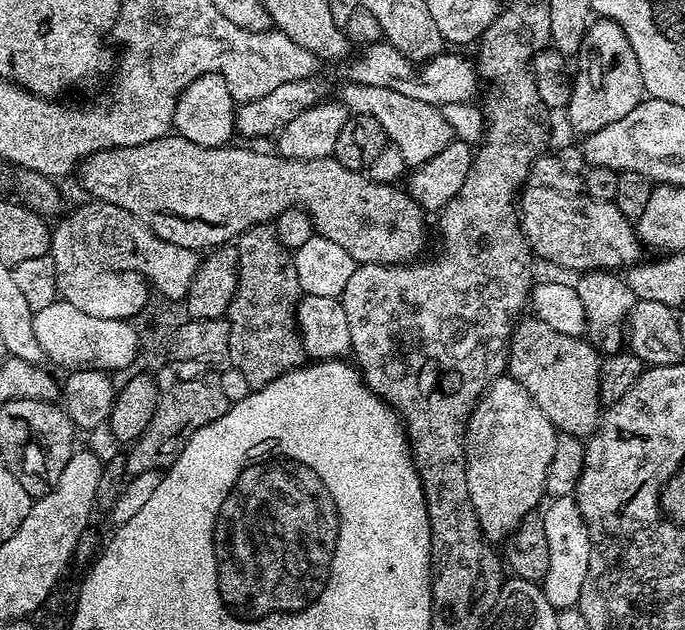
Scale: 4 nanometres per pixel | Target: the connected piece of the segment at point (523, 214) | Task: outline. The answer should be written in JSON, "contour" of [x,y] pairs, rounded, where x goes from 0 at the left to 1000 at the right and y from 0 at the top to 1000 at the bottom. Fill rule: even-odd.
{"contour":[[[777,289],[758,306],[759,363],[778,402],[839,435],[860,429],[902,429],[936,406],[934,383],[924,354],[902,333],[898,319],[869,317],[855,308],[818,306]]]}

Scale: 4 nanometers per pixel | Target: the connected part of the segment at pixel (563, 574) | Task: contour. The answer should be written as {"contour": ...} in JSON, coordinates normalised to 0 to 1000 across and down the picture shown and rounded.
{"contour":[[[815,787],[804,795],[800,808],[793,808],[797,835],[797,860],[803,867],[803,905],[797,905],[791,932],[803,962],[815,968],[839,965],[847,957],[850,930],[855,924],[855,911],[861,898],[861,848],[855,841],[855,829],[850,822],[850,810],[844,810],[835,787]]]}

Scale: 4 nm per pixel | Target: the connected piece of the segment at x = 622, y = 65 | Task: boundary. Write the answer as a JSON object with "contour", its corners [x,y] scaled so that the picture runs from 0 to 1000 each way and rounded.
{"contour":[[[880,29],[860,40],[855,56],[855,105],[836,125],[835,146],[823,181],[847,216],[872,210],[892,194],[902,194],[926,175],[942,154],[936,102],[905,38]]]}

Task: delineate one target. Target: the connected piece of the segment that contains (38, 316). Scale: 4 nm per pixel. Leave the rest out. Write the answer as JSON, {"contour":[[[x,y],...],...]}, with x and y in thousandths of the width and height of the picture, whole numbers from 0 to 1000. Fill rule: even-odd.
{"contour":[[[85,473],[73,479],[73,486],[51,495],[48,517],[50,537],[55,540],[66,567],[76,570],[92,587],[136,584],[145,590],[171,594],[200,576],[204,530],[197,513],[166,505],[137,505],[131,498],[120,498],[120,492],[114,492],[114,486],[101,476]]]}

